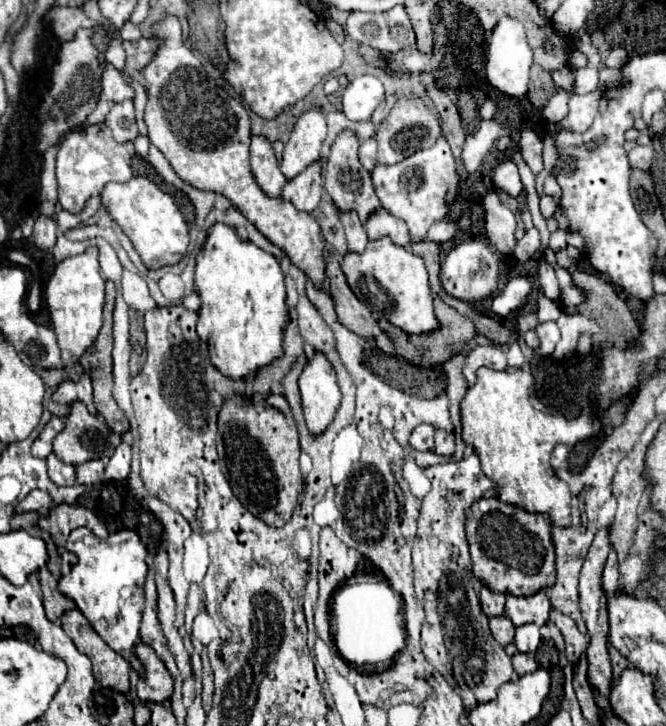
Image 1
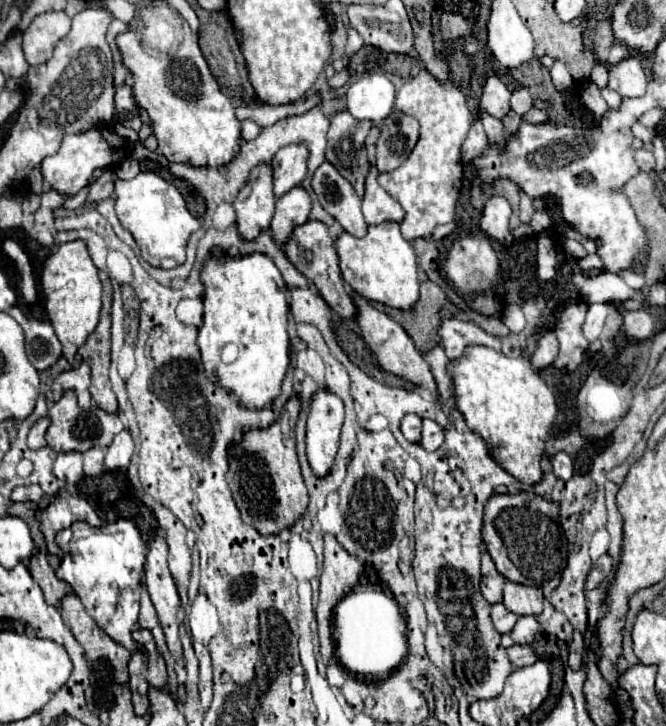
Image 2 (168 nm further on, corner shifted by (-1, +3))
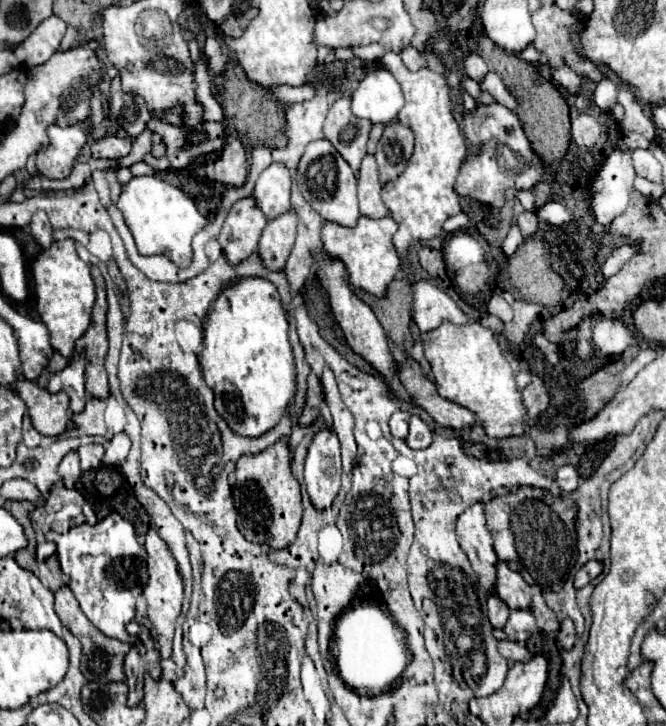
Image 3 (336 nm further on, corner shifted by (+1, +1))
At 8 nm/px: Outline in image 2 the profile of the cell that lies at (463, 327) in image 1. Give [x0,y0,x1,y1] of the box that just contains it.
[372,279,456,353]

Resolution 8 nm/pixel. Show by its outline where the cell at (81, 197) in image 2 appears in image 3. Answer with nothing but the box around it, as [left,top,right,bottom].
[92,136,130,159]

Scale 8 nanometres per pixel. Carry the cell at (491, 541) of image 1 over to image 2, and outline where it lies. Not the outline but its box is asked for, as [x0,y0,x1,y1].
[482,491,566,591]

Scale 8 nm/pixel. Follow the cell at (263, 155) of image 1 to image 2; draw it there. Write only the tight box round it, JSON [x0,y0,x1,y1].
[234,163,274,239]

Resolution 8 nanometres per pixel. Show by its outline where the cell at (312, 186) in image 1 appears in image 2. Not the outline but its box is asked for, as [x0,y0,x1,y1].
[270,185,312,245]

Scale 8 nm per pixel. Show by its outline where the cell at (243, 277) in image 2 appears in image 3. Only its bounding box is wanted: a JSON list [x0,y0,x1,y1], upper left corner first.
[200,277,296,437]

